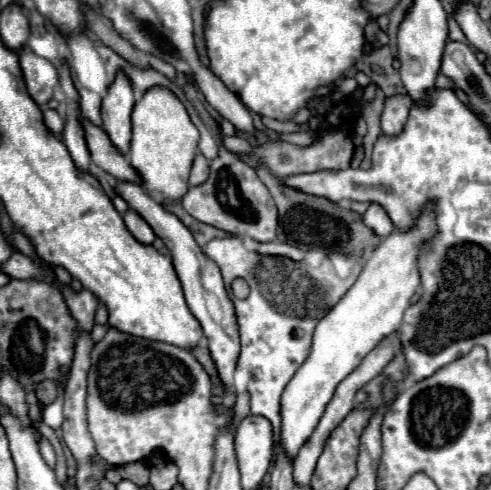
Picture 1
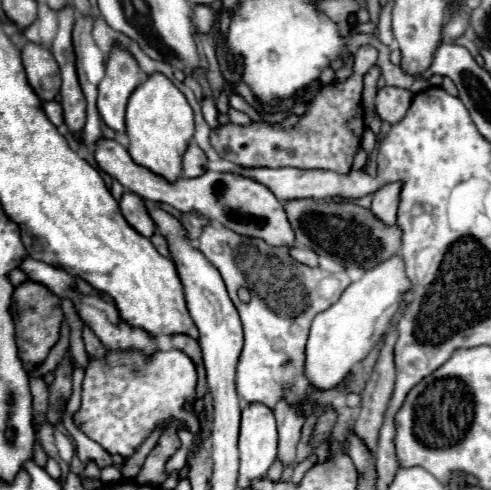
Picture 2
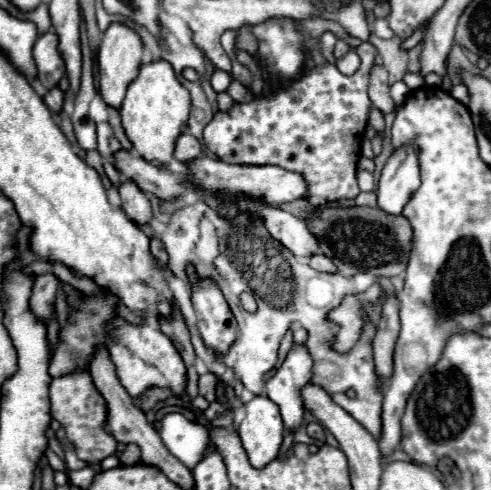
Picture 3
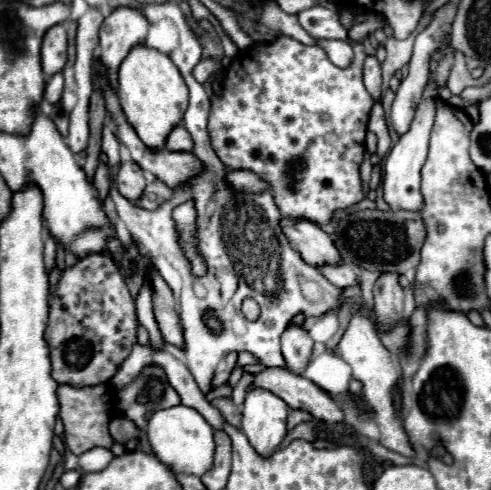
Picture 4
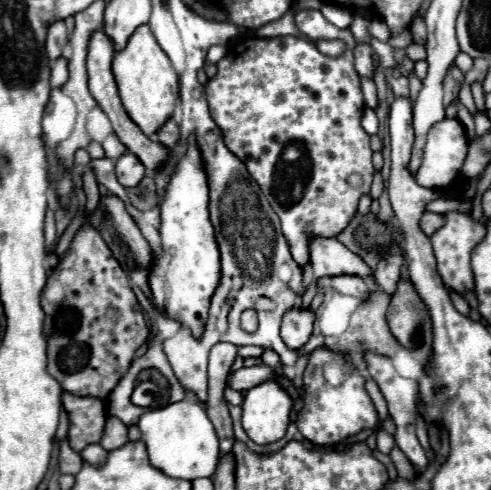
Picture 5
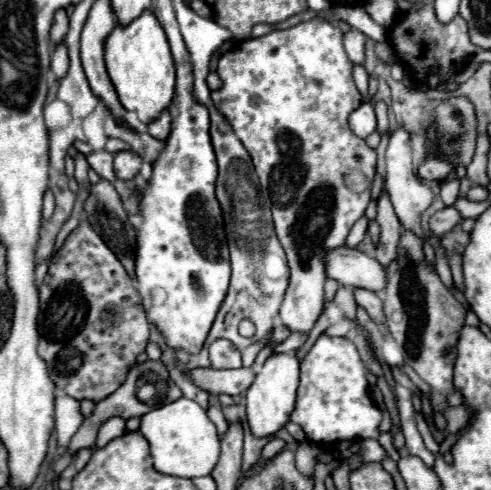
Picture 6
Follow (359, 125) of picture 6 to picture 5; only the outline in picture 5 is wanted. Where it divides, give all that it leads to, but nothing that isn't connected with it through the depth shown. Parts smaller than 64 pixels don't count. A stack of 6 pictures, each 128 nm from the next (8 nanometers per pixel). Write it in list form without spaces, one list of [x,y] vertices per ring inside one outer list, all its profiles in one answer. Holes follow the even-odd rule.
[[[366,108],[364,114],[362,114],[362,120],[360,120],[362,128],[372,136],[378,132],[378,118],[376,118],[376,112],[372,108]]]

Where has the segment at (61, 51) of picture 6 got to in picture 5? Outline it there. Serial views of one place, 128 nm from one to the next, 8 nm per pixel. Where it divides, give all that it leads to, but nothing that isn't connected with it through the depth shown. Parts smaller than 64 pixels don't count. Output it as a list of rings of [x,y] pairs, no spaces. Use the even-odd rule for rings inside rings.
[[[60,56],[54,64],[52,64],[52,76],[50,76],[50,84],[54,88],[60,88],[64,82],[68,80],[68,62]]]

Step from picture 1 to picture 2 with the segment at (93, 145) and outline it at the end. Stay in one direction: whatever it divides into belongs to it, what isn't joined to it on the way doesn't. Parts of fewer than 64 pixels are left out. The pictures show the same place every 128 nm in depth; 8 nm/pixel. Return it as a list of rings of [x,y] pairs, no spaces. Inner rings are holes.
[[[104,138],[96,144],[96,160],[104,172],[108,172],[124,188],[128,188],[130,192],[136,192],[144,200],[166,202],[180,212],[198,212],[206,218],[218,220],[220,224],[224,224],[226,228],[242,236],[256,236],[256,238],[266,240],[272,246],[284,246],[284,248],[294,246],[292,224],[288,224],[288,218],[284,216],[284,204],[266,186],[250,178],[238,176],[234,172],[206,170],[198,178],[180,176],[178,180],[170,182],[164,176],[154,174],[152,170],[136,164],[130,158],[128,150],[120,146],[116,140],[104,140]]]

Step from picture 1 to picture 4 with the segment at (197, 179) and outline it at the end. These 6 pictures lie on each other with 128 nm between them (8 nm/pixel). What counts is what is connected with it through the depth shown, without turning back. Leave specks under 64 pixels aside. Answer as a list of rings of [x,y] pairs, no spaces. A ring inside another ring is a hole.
[[[176,126],[164,144],[168,150],[176,150],[176,152],[188,152],[192,150],[192,138],[188,136],[188,130],[184,126]]]

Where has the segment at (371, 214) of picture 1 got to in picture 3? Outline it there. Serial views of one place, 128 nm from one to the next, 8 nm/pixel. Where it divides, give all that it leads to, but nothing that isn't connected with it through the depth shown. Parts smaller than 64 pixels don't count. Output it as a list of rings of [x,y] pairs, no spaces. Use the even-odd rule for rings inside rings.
[[[404,144],[404,148],[396,148],[392,152],[382,170],[382,178],[378,182],[378,208],[388,214],[402,214],[404,204],[408,204],[416,188],[420,188],[416,148],[412,148],[412,144]]]

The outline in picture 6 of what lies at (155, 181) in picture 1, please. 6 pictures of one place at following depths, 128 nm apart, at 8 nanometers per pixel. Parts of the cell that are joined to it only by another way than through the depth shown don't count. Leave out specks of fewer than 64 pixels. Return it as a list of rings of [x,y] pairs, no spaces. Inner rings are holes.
[[[144,10],[136,20],[122,26],[116,24],[104,42],[104,60],[108,76],[116,88],[120,104],[126,110],[136,112],[140,122],[152,122],[162,110],[166,110],[174,98],[174,80],[176,70],[170,54],[166,34],[152,14]]]

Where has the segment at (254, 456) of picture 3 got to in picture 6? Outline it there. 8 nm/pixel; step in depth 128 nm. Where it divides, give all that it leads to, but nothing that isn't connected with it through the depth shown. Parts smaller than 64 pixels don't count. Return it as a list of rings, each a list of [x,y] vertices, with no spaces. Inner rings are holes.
[[[274,352],[264,366],[258,370],[256,380],[246,392],[246,414],[248,424],[254,436],[272,436],[276,434],[290,418],[290,412],[296,404],[296,390],[300,382],[300,360],[288,352]]]

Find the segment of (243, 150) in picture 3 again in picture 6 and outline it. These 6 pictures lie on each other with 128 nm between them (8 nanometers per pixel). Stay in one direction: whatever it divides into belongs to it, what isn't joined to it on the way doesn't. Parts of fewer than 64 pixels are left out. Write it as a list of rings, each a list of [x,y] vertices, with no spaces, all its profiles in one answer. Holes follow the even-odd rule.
[[[314,18],[314,20],[302,22],[302,24],[298,24],[294,28],[288,28],[288,30],[274,30],[274,32],[270,32],[266,36],[260,36],[260,38],[248,38],[248,40],[240,42],[236,48],[232,48],[230,52],[226,52],[220,58],[218,74],[220,74],[220,78],[224,82],[224,86],[218,92],[212,92],[212,100],[214,100],[216,108],[228,118],[228,122],[232,124],[236,136],[242,140],[242,144],[246,146],[246,150],[252,156],[252,164],[254,164],[254,170],[256,170],[258,180],[260,180],[260,196],[272,210],[276,236],[278,236],[278,240],[280,240],[280,244],[282,244],[282,248],[286,252],[286,258],[288,258],[290,284],[286,288],[284,302],[280,306],[280,318],[292,332],[310,332],[314,322],[318,320],[318,316],[320,316],[320,312],[324,308],[324,280],[326,280],[326,264],[324,264],[324,260],[326,260],[326,252],[344,246],[346,236],[352,230],[354,222],[364,216],[364,210],[366,210],[368,202],[371,201],[371,186],[374,174],[376,174],[376,150],[372,150],[362,138],[354,136],[350,132],[350,128],[348,128],[348,116],[362,104],[362,96],[358,96],[358,88],[356,88],[354,78],[352,78],[352,62],[348,60],[348,56],[344,52],[342,36],[344,34],[334,24],[322,22],[320,18]]]

